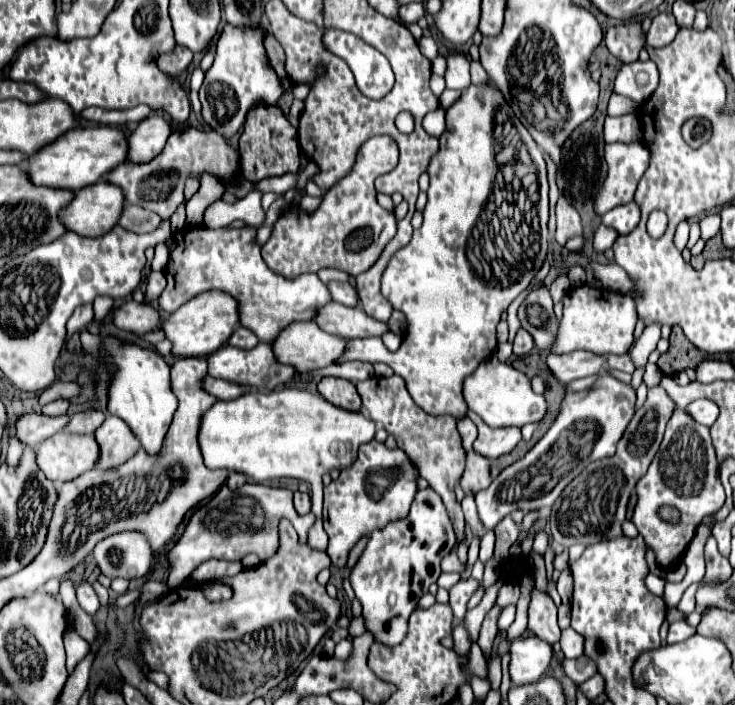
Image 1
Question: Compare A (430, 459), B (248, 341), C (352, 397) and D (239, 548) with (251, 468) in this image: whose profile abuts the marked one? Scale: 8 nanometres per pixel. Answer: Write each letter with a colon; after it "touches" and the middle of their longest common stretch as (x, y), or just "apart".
A: touches (369, 418)
B: apart
C: touches (334, 404)
D: touches (259, 482)

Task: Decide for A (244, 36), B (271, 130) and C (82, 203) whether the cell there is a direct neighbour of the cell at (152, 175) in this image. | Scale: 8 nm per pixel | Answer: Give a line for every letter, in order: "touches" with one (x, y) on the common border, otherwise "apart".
A: touches (219, 135)
B: touches (238, 161)
C: touches (115, 186)

